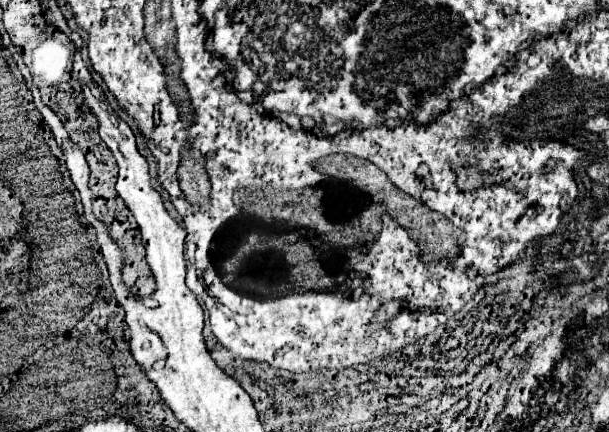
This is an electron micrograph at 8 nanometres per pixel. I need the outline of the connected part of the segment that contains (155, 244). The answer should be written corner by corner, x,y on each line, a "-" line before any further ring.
96,84
84,86
82,92
84,92
84,98
86,98
88,106
98,116
100,138
106,142
106,146
112,150
112,154
114,154
114,158
118,162
120,174
118,174
118,182
116,182
116,192
122,196
122,200
126,202
126,206
130,208
130,212
134,214
134,218
136,218
136,222
140,226
142,244
146,248
146,260
148,260
148,266
150,266
152,276
156,280
156,288
158,288
158,284
184,284
186,264
184,264
182,252
184,252
186,232
166,212
160,194
150,186
148,162
144,160
144,156
140,156
140,152
136,148
136,138
134,138
130,126
112,110
108,100
100,100
102,98
102,90

